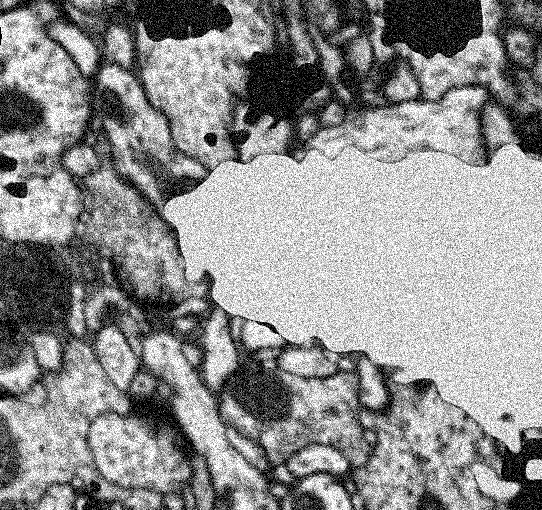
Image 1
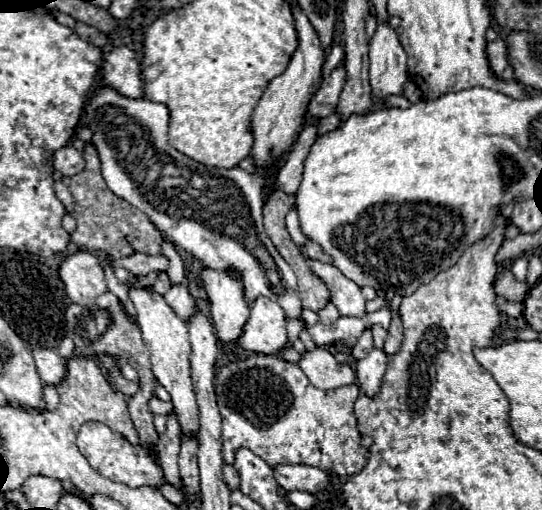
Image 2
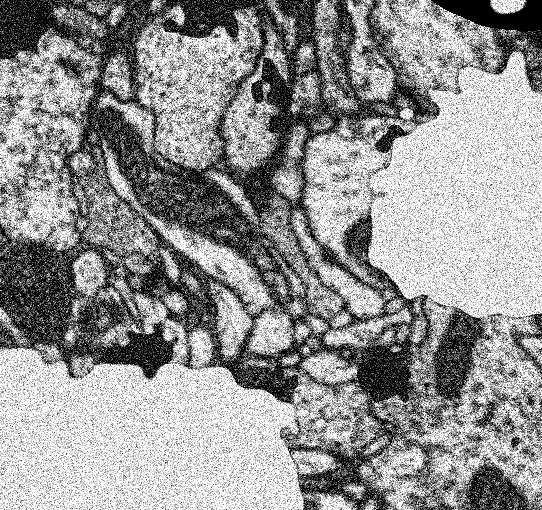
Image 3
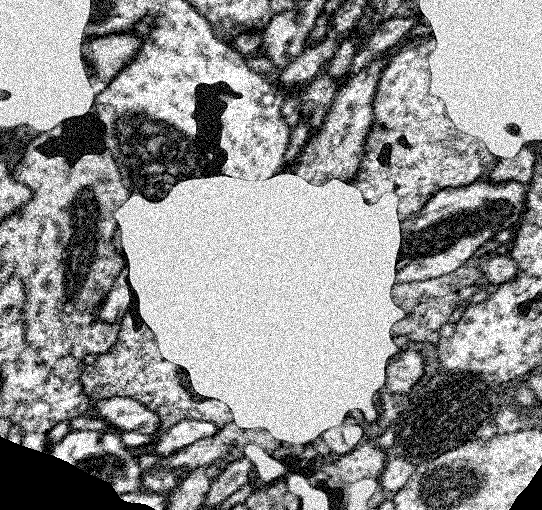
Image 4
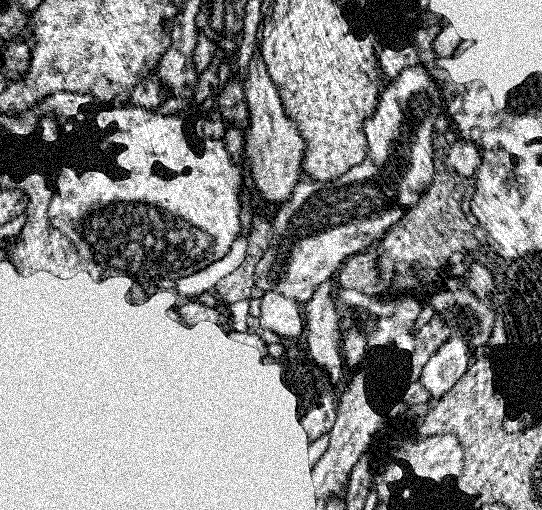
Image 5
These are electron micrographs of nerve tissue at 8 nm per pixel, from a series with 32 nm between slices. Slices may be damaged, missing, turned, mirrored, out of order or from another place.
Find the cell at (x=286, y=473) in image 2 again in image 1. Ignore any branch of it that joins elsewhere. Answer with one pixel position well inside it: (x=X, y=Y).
(x=323, y=458)

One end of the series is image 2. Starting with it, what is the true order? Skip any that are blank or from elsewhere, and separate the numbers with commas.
2, 3, 4, 5, 1

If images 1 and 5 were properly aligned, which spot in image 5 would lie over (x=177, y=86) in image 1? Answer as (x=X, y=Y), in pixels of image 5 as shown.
(x=342, y=104)

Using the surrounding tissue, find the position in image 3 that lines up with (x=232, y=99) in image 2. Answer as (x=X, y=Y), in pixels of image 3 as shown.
(x=205, y=101)

